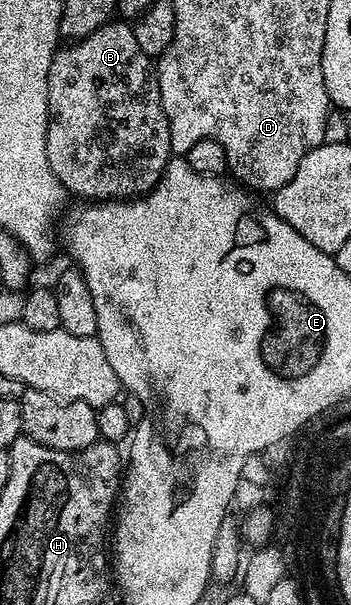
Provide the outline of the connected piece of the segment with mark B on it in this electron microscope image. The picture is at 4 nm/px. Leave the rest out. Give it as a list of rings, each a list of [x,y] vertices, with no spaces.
[[[111,21],[100,29],[88,33],[83,39],[59,46],[54,52],[54,60],[48,69],[48,129],[46,130],[46,148],[48,149],[48,165],[58,182],[71,196],[79,195],[82,201],[109,201],[111,199],[129,199],[141,197],[151,191],[162,179],[166,166],[172,161],[170,150],[170,134],[168,133],[168,117],[164,117],[164,105],[160,101],[160,89],[155,64],[151,56],[140,49],[134,36],[133,26],[129,22],[117,23]]]

